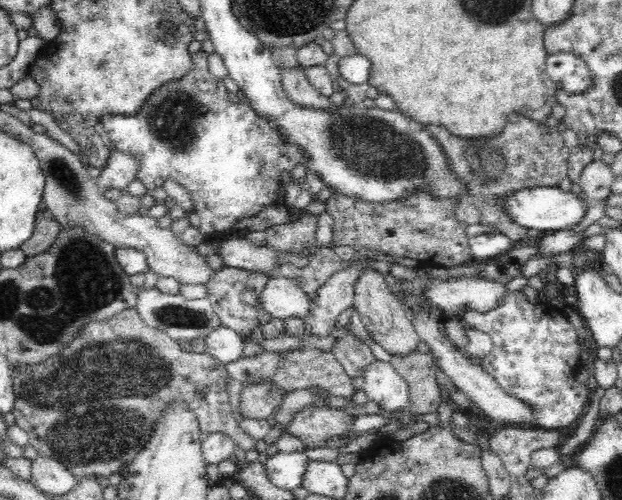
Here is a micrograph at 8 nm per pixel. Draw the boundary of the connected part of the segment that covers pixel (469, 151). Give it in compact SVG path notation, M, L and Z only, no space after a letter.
M523 114L509 116L502 133L496 137L461 138L439 125L424 125L424 128L444 148L457 176L469 184L469 190L465 190L465 198L461 198L461 205L457 206L454 215L462 225L494 227L495 233L505 234L517 243L527 235L519 236L519 226L509 226L510 218L498 204L499 199L519 190L558 186L568 177L570 150L563 143L561 127L546 126Z

